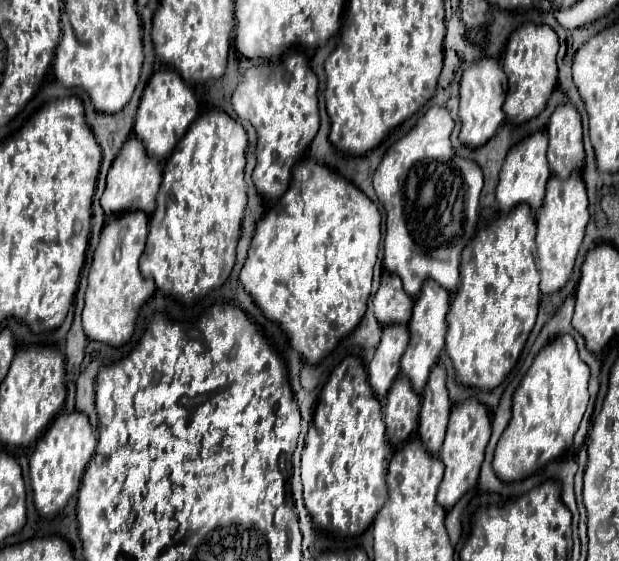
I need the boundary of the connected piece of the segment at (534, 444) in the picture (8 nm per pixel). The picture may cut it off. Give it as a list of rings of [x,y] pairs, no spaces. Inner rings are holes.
[[[559,336],[537,354],[513,396],[513,418],[495,448],[493,470],[499,480],[517,482],[527,478],[527,472],[547,466],[571,448],[589,402],[587,382],[589,366],[579,358],[573,336]]]

